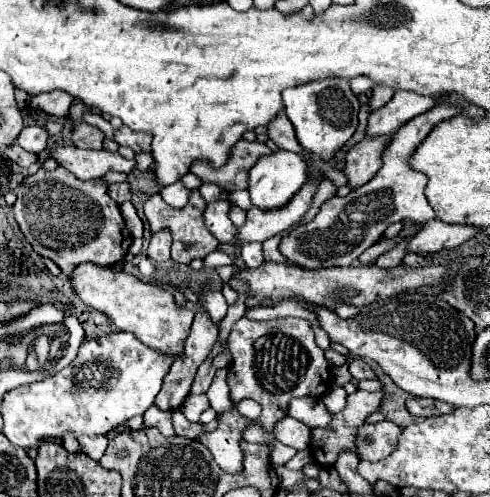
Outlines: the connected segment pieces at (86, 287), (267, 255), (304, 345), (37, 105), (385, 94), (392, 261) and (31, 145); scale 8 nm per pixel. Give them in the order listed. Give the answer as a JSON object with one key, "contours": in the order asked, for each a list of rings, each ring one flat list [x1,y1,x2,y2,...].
{"contours":[[[86,262,78,268,74,268,74,274,68,278,74,294,90,308,106,314,112,318,114,326,124,332,132,332,136,338,140,338,150,348,156,348,166,354,182,354,184,338,188,336,194,310,186,306,184,310,178,310,174,306,172,290,160,288,154,282,144,282,124,270,112,270,112,268,100,268,92,262]],[[280,236,270,238,270,240,262,242,264,262,286,262,286,260,284,260,284,256,278,252,278,244,280,244]],[[240,318,228,336,228,346,232,354,232,364,228,366,228,386,230,386,230,398,232,402,240,402,244,398,252,398,258,404,262,404,260,422,264,430,272,430,274,424,286,414,288,402,296,396,314,396,322,398,328,392,330,384,330,366,324,358,324,352,314,342,314,332,308,320,302,318,276,318,276,320,250,320]],[[62,90,38,94,38,96,26,96,26,100,24,100,24,106,30,106,36,112,44,112,44,114,58,116,58,118,68,116,70,104,72,104,72,96]],[[374,86,372,98,370,98,370,108,372,108,372,110,382,108,384,104,390,102,390,98,394,96,394,92,396,92,396,90,390,90,388,86]],[[408,238,402,240,402,242,400,242,396,248,392,248,390,252,378,256,378,258,374,260,374,266,380,266,380,268,394,268,394,266,398,266,398,264,402,262,404,254,406,254,406,244,408,244]],[[36,124,26,126,18,136,18,144,28,152,38,154,38,152,46,150,46,146,48,146,48,132,42,126,36,126]]]}

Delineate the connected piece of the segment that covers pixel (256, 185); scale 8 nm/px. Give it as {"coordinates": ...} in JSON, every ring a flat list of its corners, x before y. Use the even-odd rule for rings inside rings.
{"coordinates":[[278,150,268,156,262,156,248,172,248,192,252,198,252,206,258,206,262,210,274,210,284,206,306,182,306,162,294,152]]}

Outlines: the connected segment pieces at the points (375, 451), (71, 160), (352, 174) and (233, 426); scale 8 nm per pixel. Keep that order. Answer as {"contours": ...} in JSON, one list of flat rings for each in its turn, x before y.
{"contours":[[[390,420,378,424,364,424,358,430,358,438,356,438,360,460,378,462,382,458,388,458,396,450,400,432,402,428]],[[74,144,50,148,50,158,54,158,60,166,64,166,82,180,102,178,110,170,126,174,134,170,134,160,124,160,120,154,112,154,106,150,82,150]],[[366,138,350,148,346,156,344,176,348,178,348,188,364,186,380,170,380,154,390,138]],[[236,408,232,412,220,414,218,420,220,426,198,440,212,452,214,460,218,462,218,466,222,466,222,470,234,474,242,468,240,440,242,440,242,428,248,424,248,420,242,418]]]}

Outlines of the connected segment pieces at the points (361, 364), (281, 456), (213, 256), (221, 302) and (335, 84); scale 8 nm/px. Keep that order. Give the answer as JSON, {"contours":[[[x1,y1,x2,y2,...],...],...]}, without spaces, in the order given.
{"contours":[[[354,358,354,360,350,362,350,374,352,374,356,380,376,380,374,370,372,370,370,364,364,362,362,358]],[[276,441,274,444,274,448,270,452,270,458,273,465,284,465,290,458,292,458,292,456,296,454,296,452,297,451,294,448]],[[218,249,204,258,204,268,216,268,218,266,228,266,228,264,233,264,232,258]],[[218,290,204,294,204,296,202,296,200,306,202,306,202,308,206,308,206,310,210,312,210,318,212,318,216,324,220,324,220,322,224,320,226,310,228,310,228,304,226,304,226,300,224,300,222,292,218,292]],[[326,78,318,82,306,82,296,88,282,92,284,112,294,124,298,142,306,152,318,154,324,160,330,160,334,152,344,146,358,128,358,110,360,102,350,88,350,82,344,78]]]}

